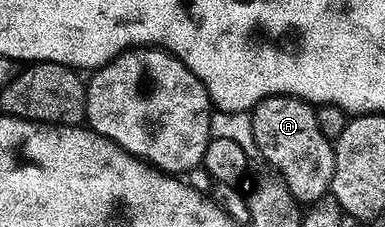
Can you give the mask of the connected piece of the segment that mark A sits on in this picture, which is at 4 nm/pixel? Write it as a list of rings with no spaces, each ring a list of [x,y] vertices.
[[[269,96],[249,113],[255,134],[257,155],[271,164],[299,202],[311,202],[327,195],[334,173],[334,146],[317,122],[315,105],[294,96]]]

